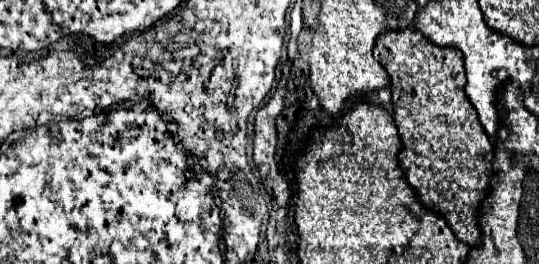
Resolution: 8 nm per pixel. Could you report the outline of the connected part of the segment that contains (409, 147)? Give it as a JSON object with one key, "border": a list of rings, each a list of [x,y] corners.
{"border":[[[393,29],[381,33],[375,39],[373,47],[375,59],[387,69],[391,77],[391,101],[393,101],[393,119],[401,137],[401,151],[397,155],[399,165],[405,173],[407,183],[415,189],[417,199],[423,207],[443,215],[447,225],[453,229],[455,237],[469,247],[479,245],[481,231],[477,225],[477,209],[487,195],[487,183],[493,175],[493,143],[477,119],[477,111],[465,95],[465,69],[463,69],[463,53],[455,51],[455,47],[439,47],[427,41],[419,31]]]}

